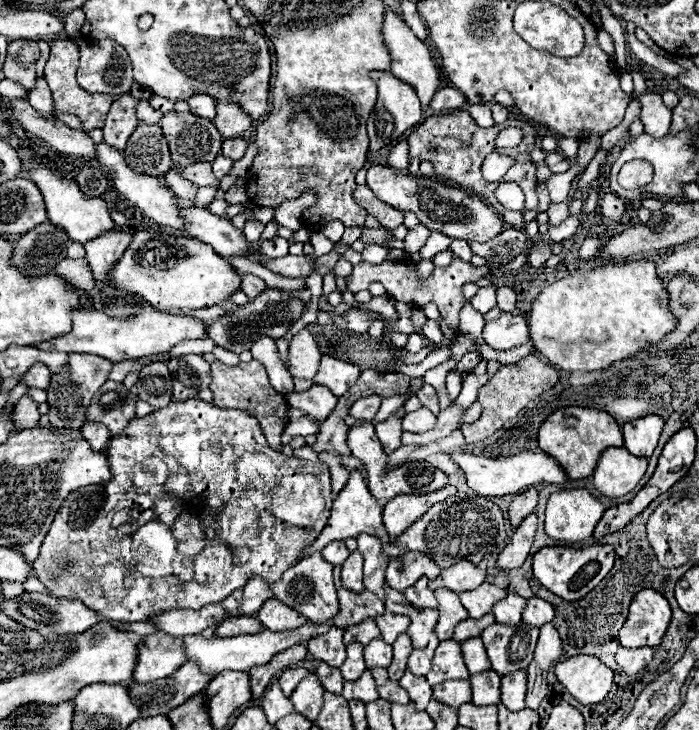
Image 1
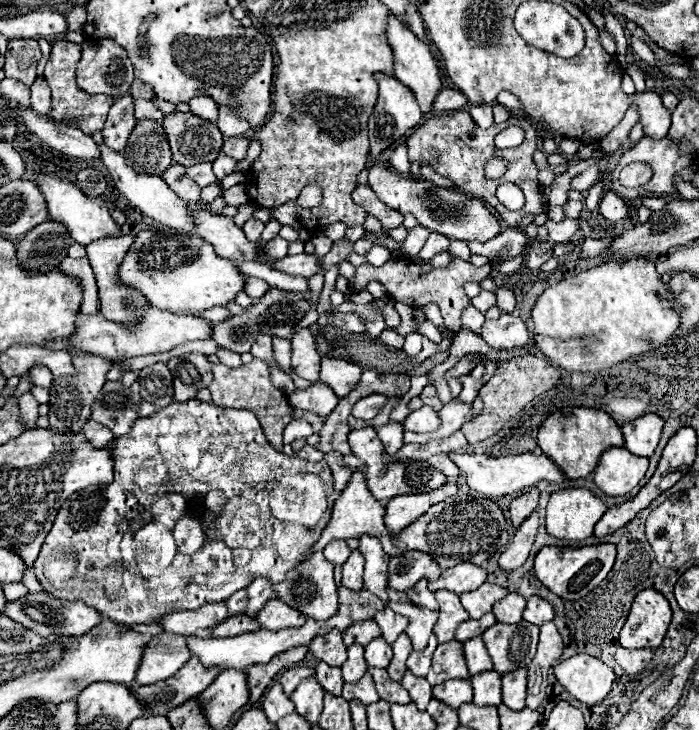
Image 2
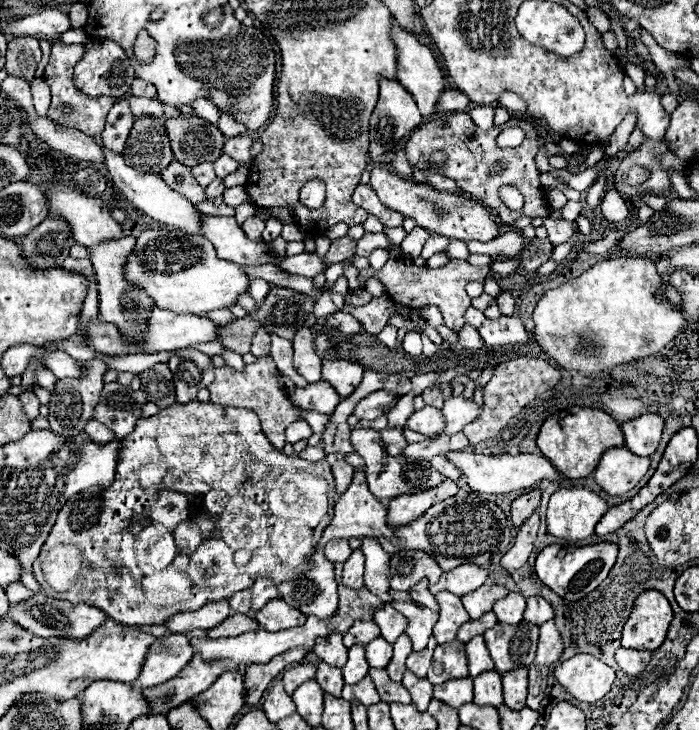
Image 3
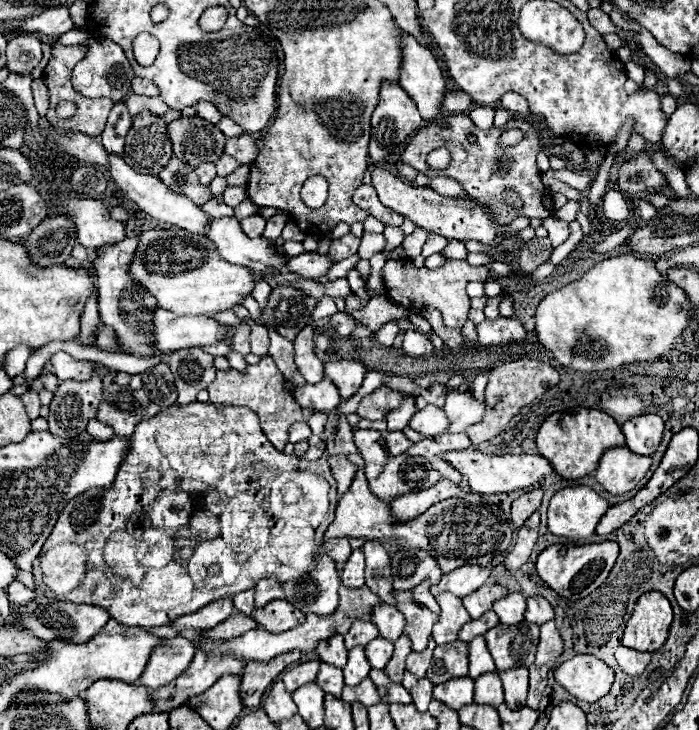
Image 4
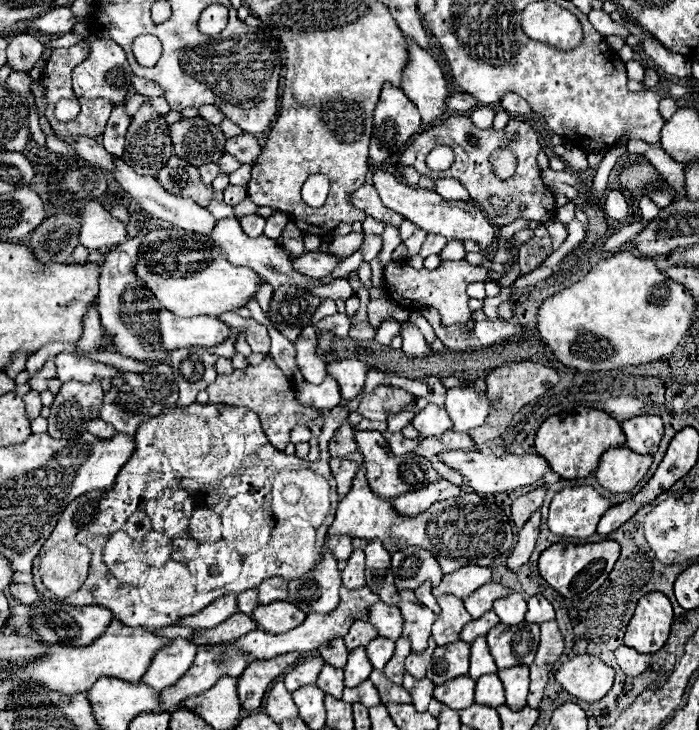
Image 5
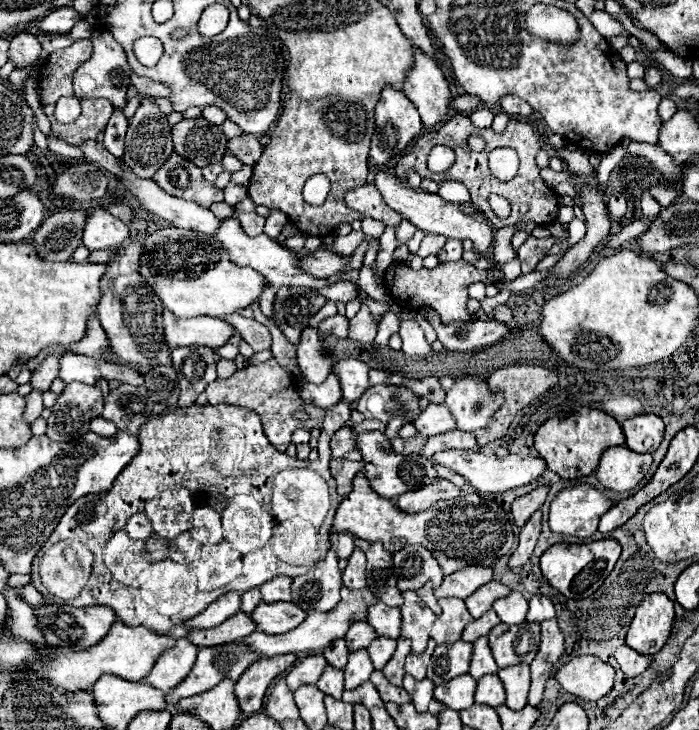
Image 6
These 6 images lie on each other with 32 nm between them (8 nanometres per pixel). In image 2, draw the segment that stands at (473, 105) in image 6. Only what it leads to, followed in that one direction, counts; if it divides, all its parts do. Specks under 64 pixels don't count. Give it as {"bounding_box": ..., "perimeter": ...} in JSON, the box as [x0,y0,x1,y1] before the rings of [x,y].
{"bounding_box":[434,90,468,112],"perimeter":[[[440,90],[436,102],[434,102],[434,110],[436,112],[446,112],[446,110],[462,110],[468,104],[468,98],[458,92],[458,90]]]}

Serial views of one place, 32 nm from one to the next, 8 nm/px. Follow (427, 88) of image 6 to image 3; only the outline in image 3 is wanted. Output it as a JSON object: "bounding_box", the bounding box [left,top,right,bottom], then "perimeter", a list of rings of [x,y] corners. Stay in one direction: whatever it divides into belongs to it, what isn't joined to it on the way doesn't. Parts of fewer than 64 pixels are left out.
{"bounding_box":[392,22,444,118],"perimeter":[[[396,22],[392,26],[392,34],[394,34],[394,42],[398,46],[398,82],[412,94],[412,98],[416,100],[422,116],[428,118],[436,112],[436,104],[440,100],[440,94],[444,92],[442,70],[438,68],[438,62],[432,56],[430,48],[420,44],[414,34],[408,34],[406,30],[400,30],[400,26]]]}

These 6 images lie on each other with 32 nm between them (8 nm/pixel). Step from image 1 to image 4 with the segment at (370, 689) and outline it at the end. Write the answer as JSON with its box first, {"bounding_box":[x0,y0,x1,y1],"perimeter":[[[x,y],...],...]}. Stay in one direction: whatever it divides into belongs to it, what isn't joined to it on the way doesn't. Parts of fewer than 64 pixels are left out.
{"bounding_box":[342,678,380,706],"perimeter":[[[366,678],[364,682],[360,682],[360,686],[346,686],[342,690],[342,700],[344,702],[360,702],[364,706],[374,706],[380,702],[380,696],[376,692],[376,686],[372,686],[372,680]]]}

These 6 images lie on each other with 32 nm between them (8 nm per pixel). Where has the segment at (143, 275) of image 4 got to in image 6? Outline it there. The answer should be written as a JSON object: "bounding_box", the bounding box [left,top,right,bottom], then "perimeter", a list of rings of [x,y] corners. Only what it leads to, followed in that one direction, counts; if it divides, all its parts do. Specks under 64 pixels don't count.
{"bounding_box":[140,226,268,318],"perimeter":[[[174,226],[146,238],[140,272],[160,296],[164,308],[172,310],[178,318],[224,318],[236,314],[258,302],[262,290],[268,286],[268,280],[262,274],[256,274],[256,270],[236,266],[212,236]]]}

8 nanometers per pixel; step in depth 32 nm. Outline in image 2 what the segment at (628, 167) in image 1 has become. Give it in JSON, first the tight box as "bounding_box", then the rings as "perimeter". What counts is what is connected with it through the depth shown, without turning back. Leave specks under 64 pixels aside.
{"bounding_box":[619,162,652,188],"perimeter":[[[634,162],[623,168],[620,173],[619,182],[628,188],[641,186],[652,177],[652,169],[647,164]]]}

